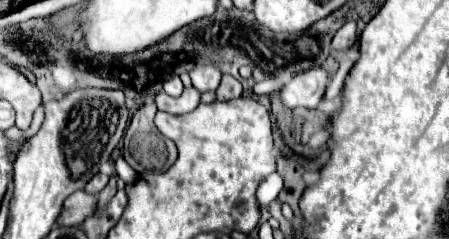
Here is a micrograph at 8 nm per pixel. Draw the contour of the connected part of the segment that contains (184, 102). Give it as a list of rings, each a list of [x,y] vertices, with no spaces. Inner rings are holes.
[[[184,88],[182,96],[172,98],[166,92],[156,94],[156,106],[158,110],[170,112],[170,114],[186,114],[192,112],[200,104],[200,94],[194,88]]]

